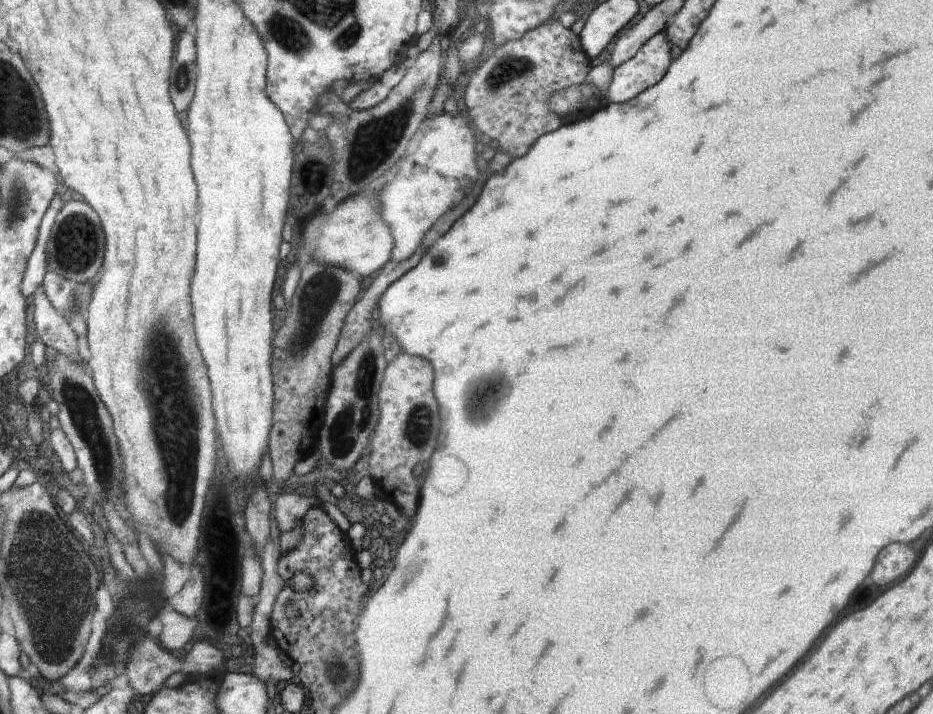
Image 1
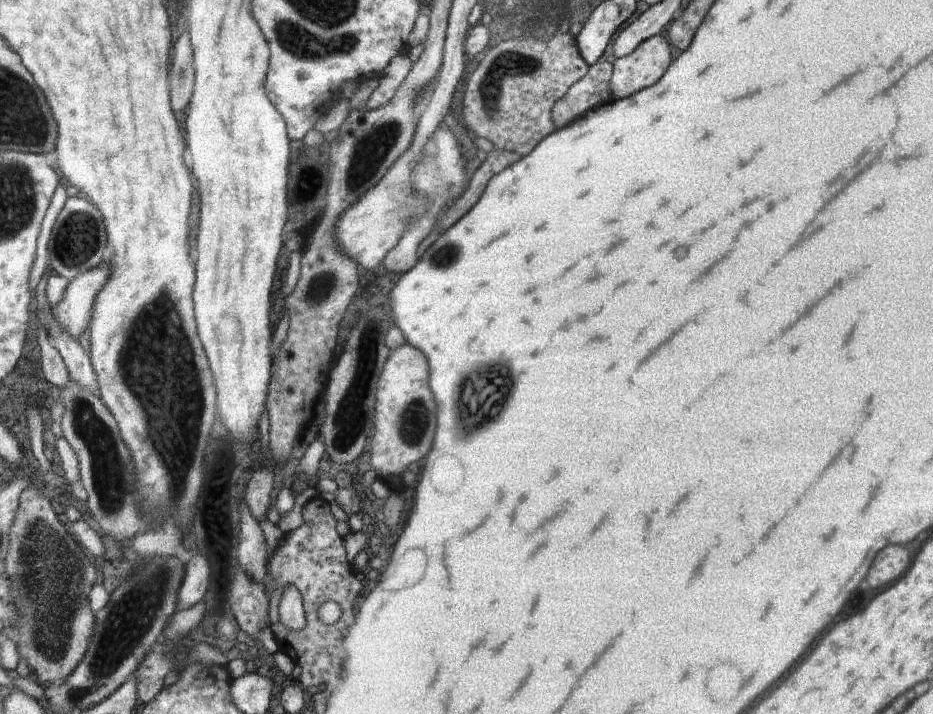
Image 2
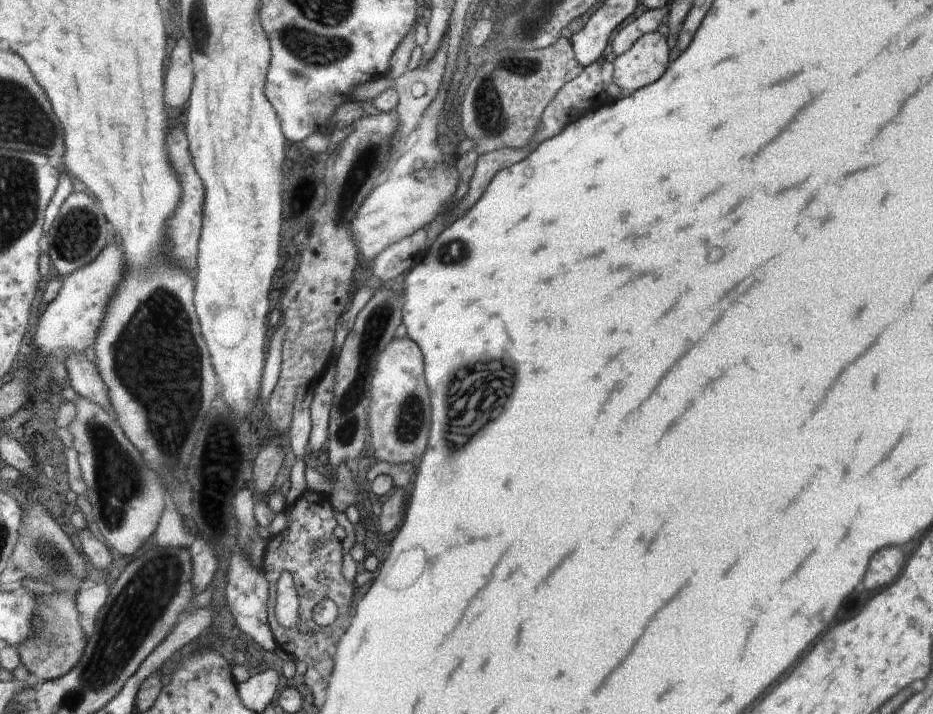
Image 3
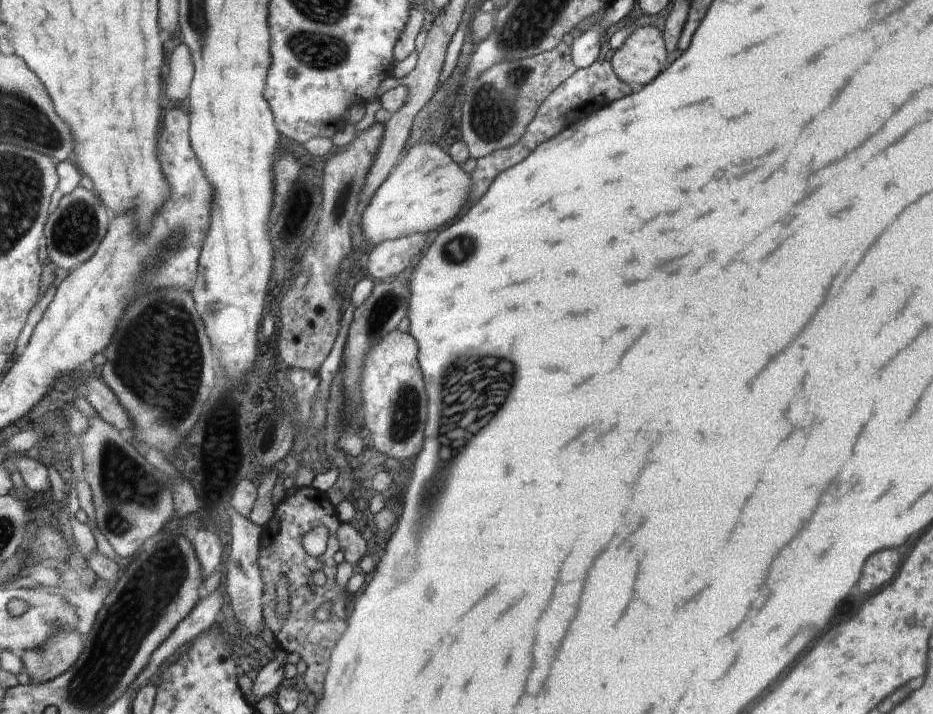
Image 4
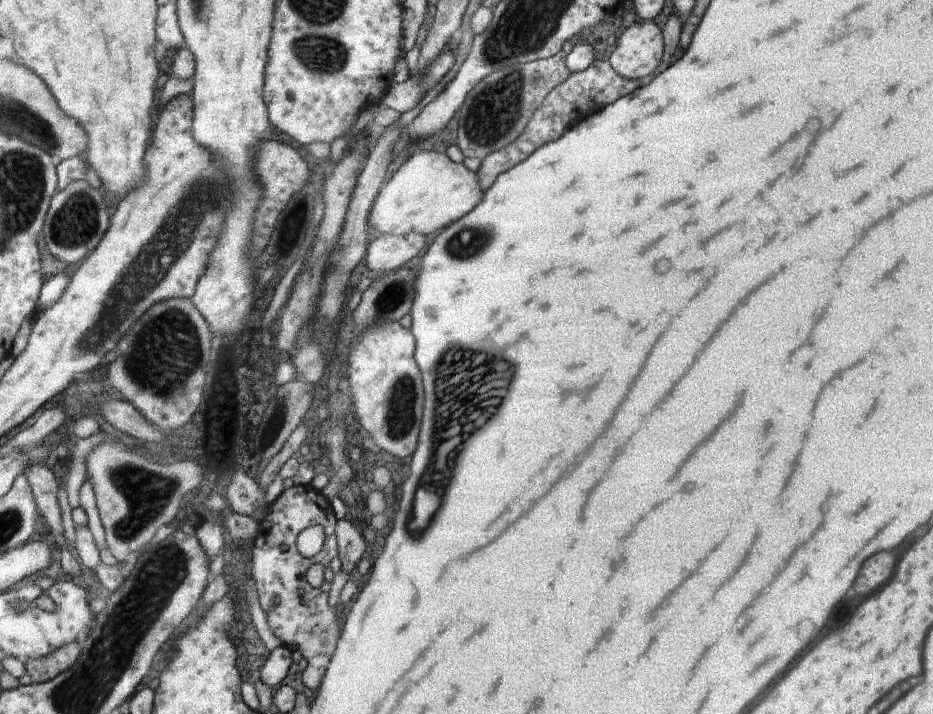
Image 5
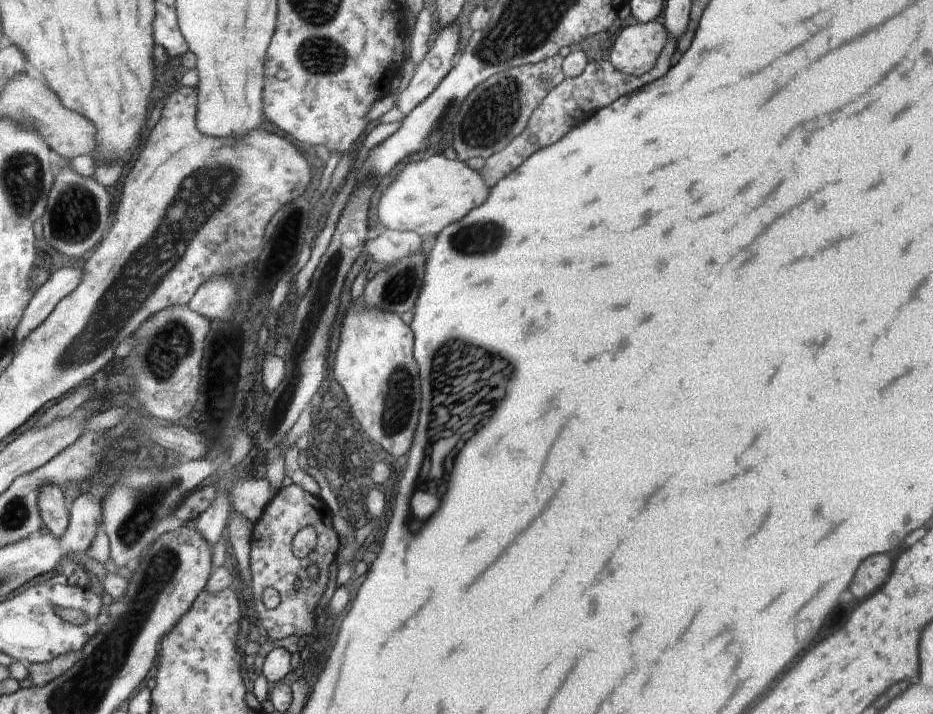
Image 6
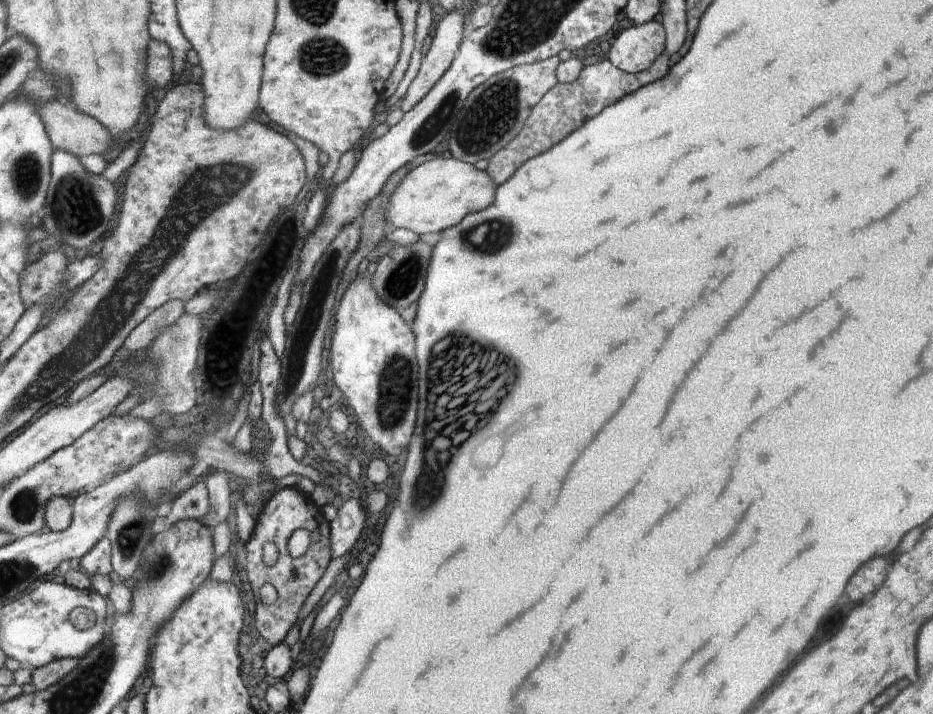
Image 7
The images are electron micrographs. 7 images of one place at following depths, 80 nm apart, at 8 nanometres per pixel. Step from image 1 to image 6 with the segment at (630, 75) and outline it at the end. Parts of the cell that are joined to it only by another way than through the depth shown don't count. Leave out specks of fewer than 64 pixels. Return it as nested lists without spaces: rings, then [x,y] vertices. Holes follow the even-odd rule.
[[[657,21],[637,23],[624,28],[610,46],[608,60],[617,71],[640,76],[658,60],[667,41],[665,26]]]

